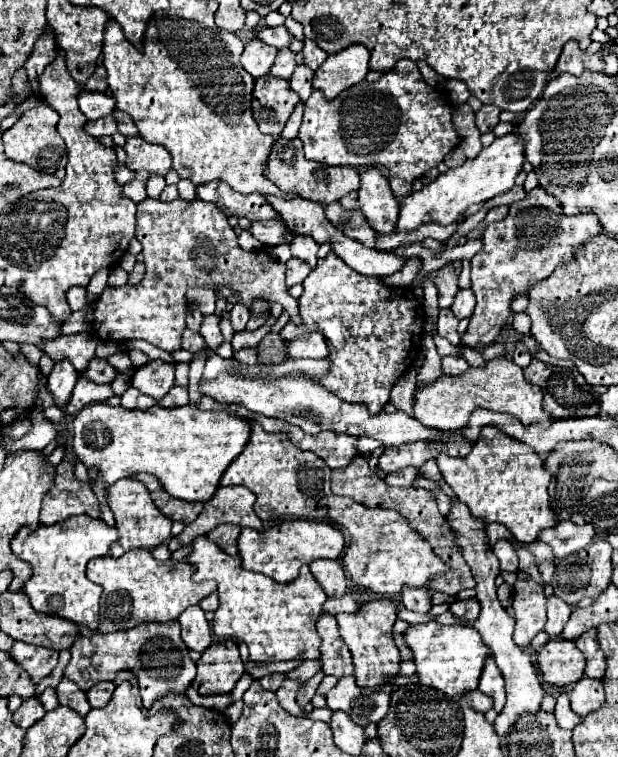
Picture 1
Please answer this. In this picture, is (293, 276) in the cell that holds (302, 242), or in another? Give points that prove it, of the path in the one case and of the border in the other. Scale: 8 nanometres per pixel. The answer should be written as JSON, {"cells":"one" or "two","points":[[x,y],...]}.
{"cells":"two","points":[[293,257],[301,259],[301,261],[305,261],[305,263],[308,263],[312,268]]}

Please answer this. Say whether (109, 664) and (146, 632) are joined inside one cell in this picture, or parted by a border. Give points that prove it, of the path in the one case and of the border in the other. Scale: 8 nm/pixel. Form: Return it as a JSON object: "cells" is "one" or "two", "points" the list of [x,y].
{"cells":"one","points":[[113,665]]}

